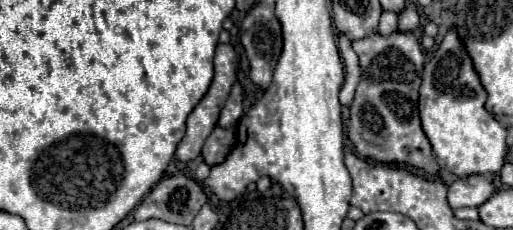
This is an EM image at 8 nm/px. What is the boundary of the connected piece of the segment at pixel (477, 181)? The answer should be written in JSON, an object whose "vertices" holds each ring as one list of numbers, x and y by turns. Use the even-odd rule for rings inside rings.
{"vertices":[[486,175,458,177,448,187,448,203,452,209,458,207,478,207,496,191,494,183]]}

